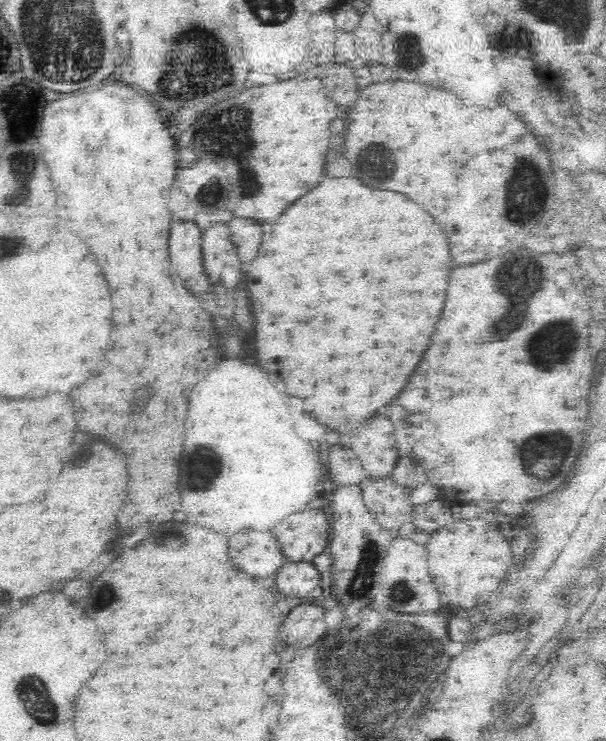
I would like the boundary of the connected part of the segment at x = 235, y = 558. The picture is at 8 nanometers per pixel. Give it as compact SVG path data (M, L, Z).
M242 528L226 538L232 562L250 574L270 574L288 560L272 530Z

